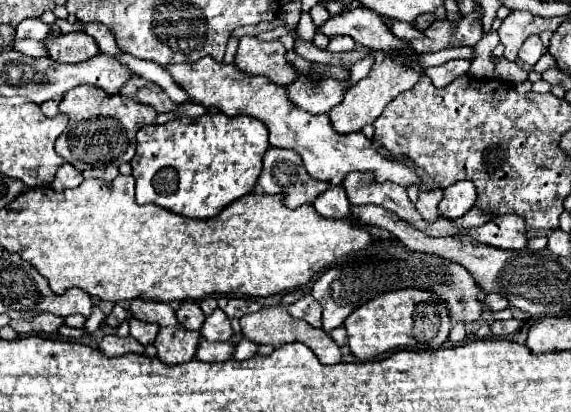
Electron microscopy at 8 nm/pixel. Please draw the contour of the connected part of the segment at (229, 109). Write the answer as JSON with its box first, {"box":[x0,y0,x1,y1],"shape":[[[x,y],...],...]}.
{"box":[166,56,422,190],"shape":[[[210,56],[204,60],[198,60],[194,64],[170,64],[166,68],[168,74],[174,78],[174,82],[188,94],[188,98],[196,104],[202,106],[214,106],[226,116],[254,116],[260,122],[266,124],[270,132],[270,146],[274,148],[288,148],[294,150],[302,156],[306,170],[310,176],[318,180],[326,180],[330,184],[342,184],[344,176],[348,172],[374,172],[376,182],[394,182],[400,186],[406,184],[418,184],[420,190],[422,186],[420,178],[402,162],[388,160],[382,154],[378,154],[376,146],[372,140],[368,140],[362,132],[352,132],[352,134],[338,134],[334,132],[328,114],[308,114],[306,110],[296,108],[288,98],[284,88],[278,84],[272,84],[266,78],[260,76],[246,76],[240,70],[236,70],[234,64],[224,64],[224,62],[214,62]]]}

